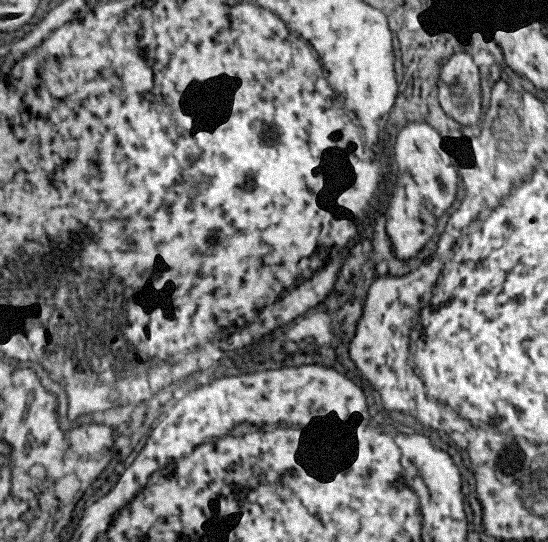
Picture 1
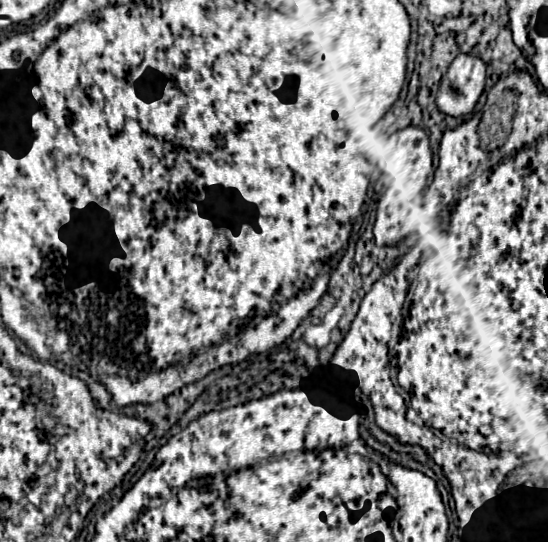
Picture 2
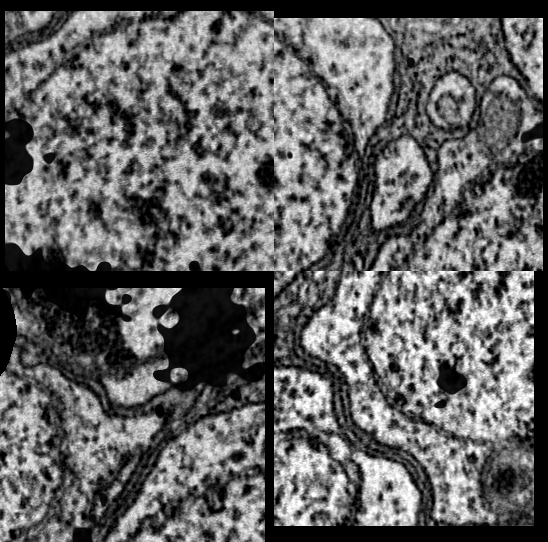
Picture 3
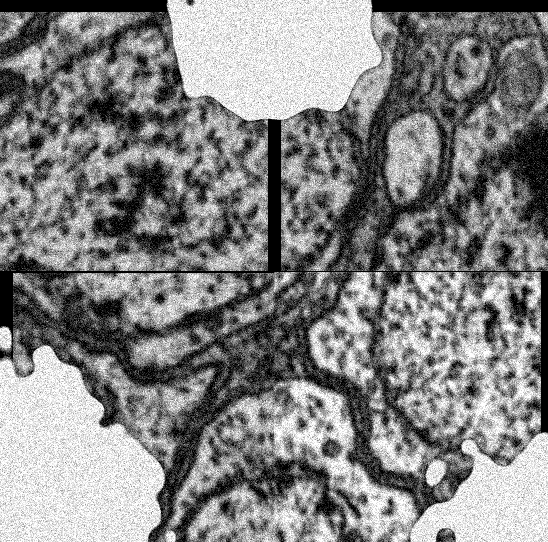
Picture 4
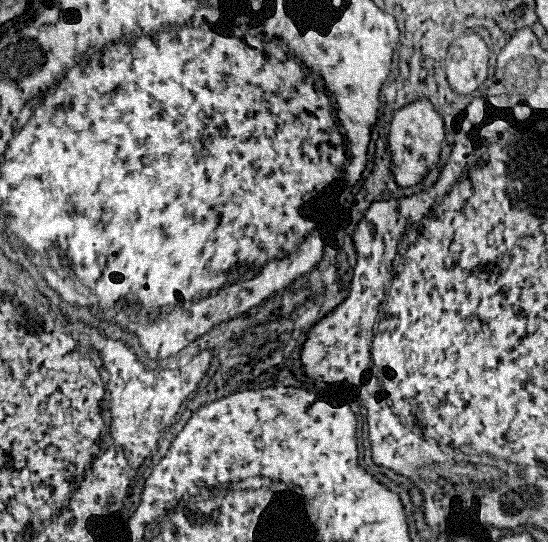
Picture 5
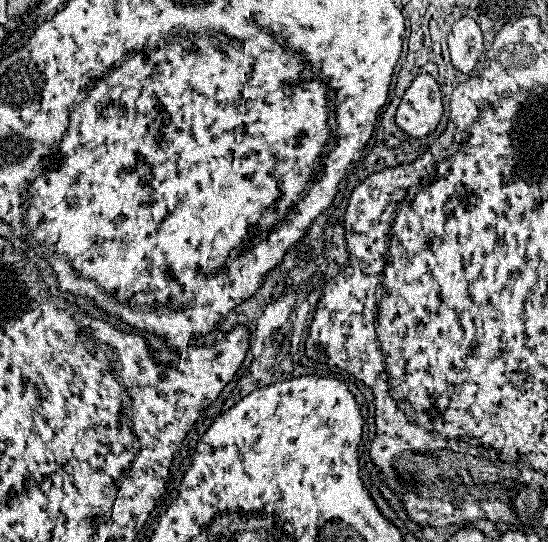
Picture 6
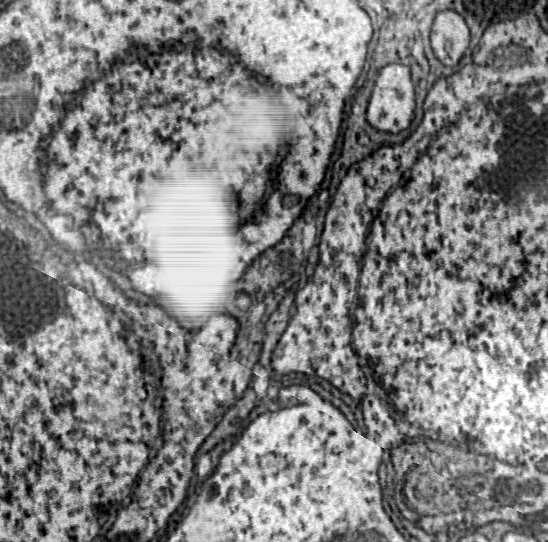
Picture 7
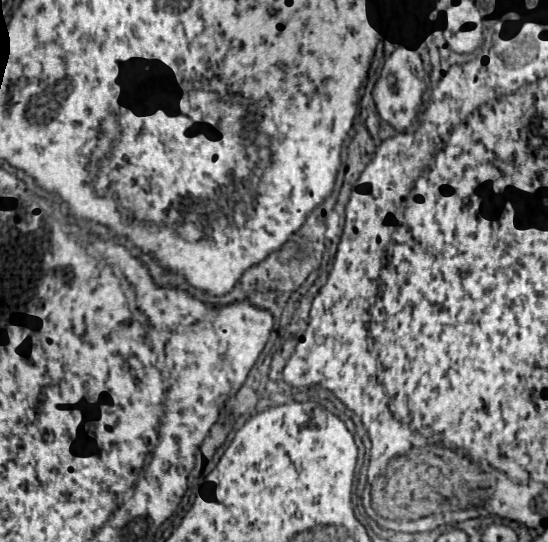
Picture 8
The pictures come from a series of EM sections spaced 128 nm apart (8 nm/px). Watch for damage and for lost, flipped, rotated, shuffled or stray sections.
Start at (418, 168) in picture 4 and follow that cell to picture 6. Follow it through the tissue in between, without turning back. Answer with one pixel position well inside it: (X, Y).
(418, 114)

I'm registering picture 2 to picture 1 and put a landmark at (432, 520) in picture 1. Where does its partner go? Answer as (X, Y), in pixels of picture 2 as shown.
(420, 533)

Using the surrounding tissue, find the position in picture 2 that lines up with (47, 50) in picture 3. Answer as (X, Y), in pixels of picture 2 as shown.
(40, 37)

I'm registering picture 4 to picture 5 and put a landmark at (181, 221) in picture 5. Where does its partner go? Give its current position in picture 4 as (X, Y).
(160, 246)

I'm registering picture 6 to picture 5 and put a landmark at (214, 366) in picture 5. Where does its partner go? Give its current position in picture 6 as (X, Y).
(238, 359)

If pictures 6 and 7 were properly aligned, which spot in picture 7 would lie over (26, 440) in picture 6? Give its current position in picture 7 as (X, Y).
(36, 431)

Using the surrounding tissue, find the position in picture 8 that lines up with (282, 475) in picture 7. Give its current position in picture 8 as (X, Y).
(267, 475)

